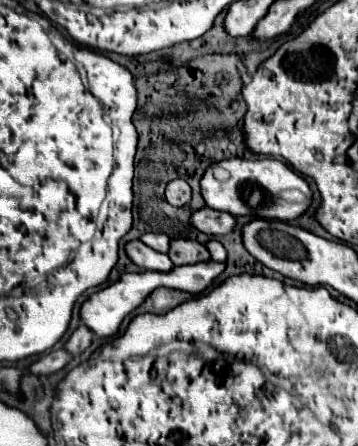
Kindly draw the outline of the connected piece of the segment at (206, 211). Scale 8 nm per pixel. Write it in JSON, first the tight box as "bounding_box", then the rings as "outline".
{"bounding_box":[190,206,234,236],"outline":[[[208,206],[192,212],[190,216],[190,224],[208,234],[208,236],[220,236],[220,234],[228,234],[232,232],[234,228],[234,216],[230,216],[228,212],[218,212],[218,210],[212,210]]]}

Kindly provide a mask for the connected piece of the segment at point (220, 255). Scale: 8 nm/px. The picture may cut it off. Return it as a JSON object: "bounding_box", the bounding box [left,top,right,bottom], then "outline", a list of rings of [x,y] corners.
{"bounding_box":[206,240,226,262],"outline":[[[208,240],[206,244],[208,252],[210,252],[210,258],[214,262],[225,262],[226,261],[226,252],[224,246],[218,242],[218,240]]]}

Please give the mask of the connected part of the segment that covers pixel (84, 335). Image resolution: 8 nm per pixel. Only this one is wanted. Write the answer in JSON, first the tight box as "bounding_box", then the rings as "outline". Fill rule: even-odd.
{"bounding_box":[64,326,92,356],"outline":[[[78,326],[74,330],[74,334],[70,336],[70,340],[66,342],[64,350],[68,350],[72,356],[78,356],[78,354],[82,354],[90,346],[90,342],[92,342],[92,332],[82,328],[82,326]]]}

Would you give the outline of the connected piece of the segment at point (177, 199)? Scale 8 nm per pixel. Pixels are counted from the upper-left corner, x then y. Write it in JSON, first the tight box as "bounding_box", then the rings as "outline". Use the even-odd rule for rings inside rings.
{"bounding_box":[164,178,190,208],"outline":[[[182,178],[170,180],[170,182],[166,184],[164,196],[166,196],[166,200],[168,200],[172,206],[176,206],[176,208],[186,206],[186,204],[190,202],[190,186],[188,186],[186,180],[182,180]]]}

